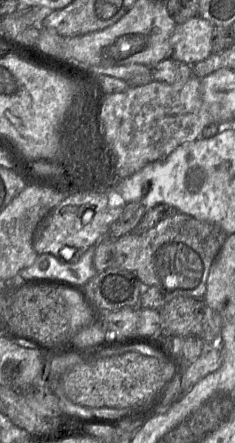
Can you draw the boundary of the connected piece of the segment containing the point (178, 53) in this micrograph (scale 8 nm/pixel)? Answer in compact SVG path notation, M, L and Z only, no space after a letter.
M194 16L177 24L171 36L172 58L194 65L213 53L215 26L200 16Z

